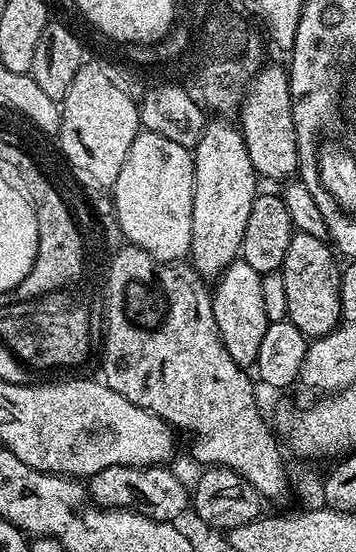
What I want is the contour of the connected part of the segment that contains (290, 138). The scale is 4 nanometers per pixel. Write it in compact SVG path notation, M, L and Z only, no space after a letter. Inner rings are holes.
M270 65L259 68L243 95L237 112L237 123L243 132L243 140L249 149L249 161L253 161L256 176L287 181L298 172L299 154L297 133L293 125L291 80L284 68L283 71Z

